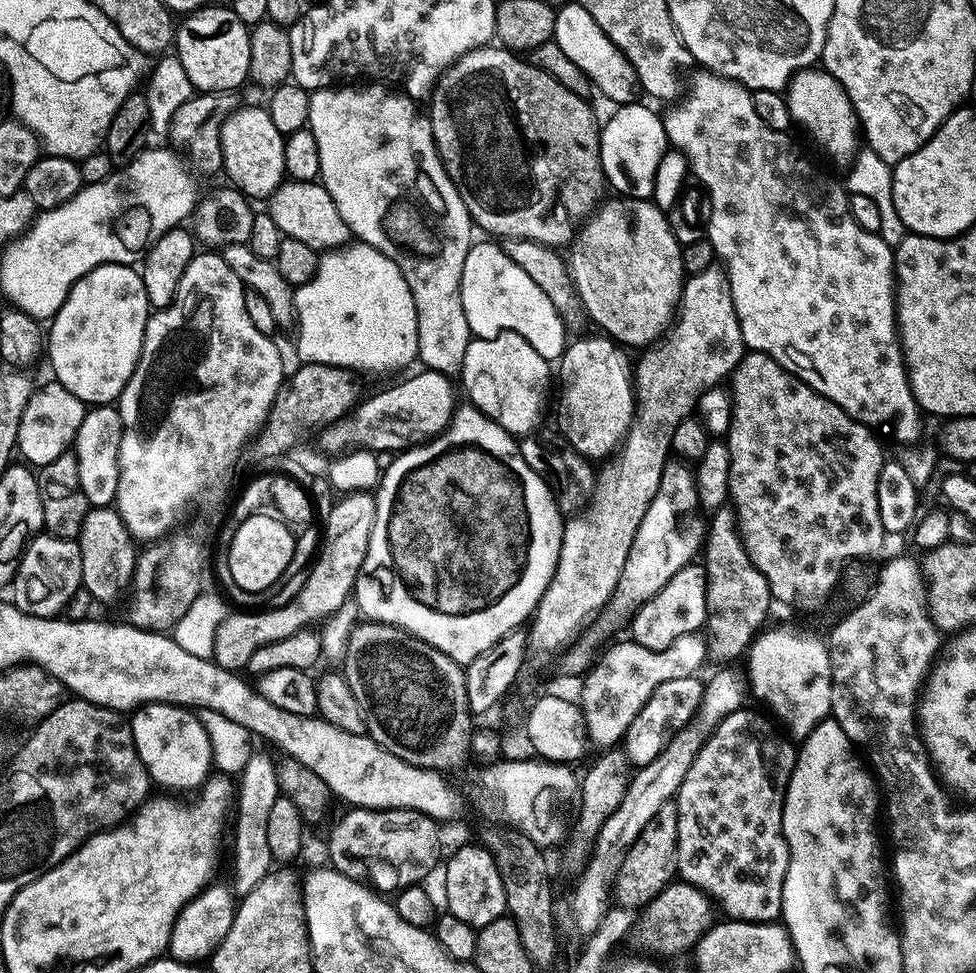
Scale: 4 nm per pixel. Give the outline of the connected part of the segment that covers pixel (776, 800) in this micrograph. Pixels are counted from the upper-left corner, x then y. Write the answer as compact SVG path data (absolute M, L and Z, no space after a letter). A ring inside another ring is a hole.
M747 707L740 708L734 714L727 716L714 730L714 734L702 746L702 750L694 758L682 786L676 791L674 803L678 810L678 850L676 851L676 870L679 879L685 884L693 884L707 892L713 901L719 902L734 920L753 920L759 924L776 922L781 919L782 890L788 869L788 843L782 830L782 814L784 813L784 796L788 792L788 783L796 765L797 745L787 735L779 736L771 732L773 721L767 715L759 716L756 712L748 712Z

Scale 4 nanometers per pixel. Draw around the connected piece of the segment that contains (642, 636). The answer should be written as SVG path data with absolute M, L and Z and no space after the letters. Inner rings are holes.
M703 563L687 564L654 598L635 609L636 617L632 620L631 639L635 643L646 646L646 650L666 650L682 634L700 632L705 627L708 618L708 575L704 573Z

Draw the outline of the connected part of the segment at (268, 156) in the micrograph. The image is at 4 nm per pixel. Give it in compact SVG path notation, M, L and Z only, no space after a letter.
M237 107L229 112L224 119L221 134L221 152L224 155L223 171L233 185L239 188L245 196L267 198L273 190L284 183L284 141L286 137L280 133L278 126L270 122L267 107L243 108Z

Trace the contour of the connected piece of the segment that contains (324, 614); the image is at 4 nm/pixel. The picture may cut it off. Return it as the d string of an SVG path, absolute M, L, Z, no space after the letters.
M349 492L339 499L328 512L324 549L316 565L309 570L304 585L297 590L296 597L286 601L281 608L272 608L269 612L233 611L226 616L217 631L212 652L212 658L218 666L229 670L247 669L250 658L254 658L254 650L262 650L262 646L270 646L270 642L290 638L290 634L323 625L353 595L360 567L368 553L370 534L374 530L376 497L368 492Z

